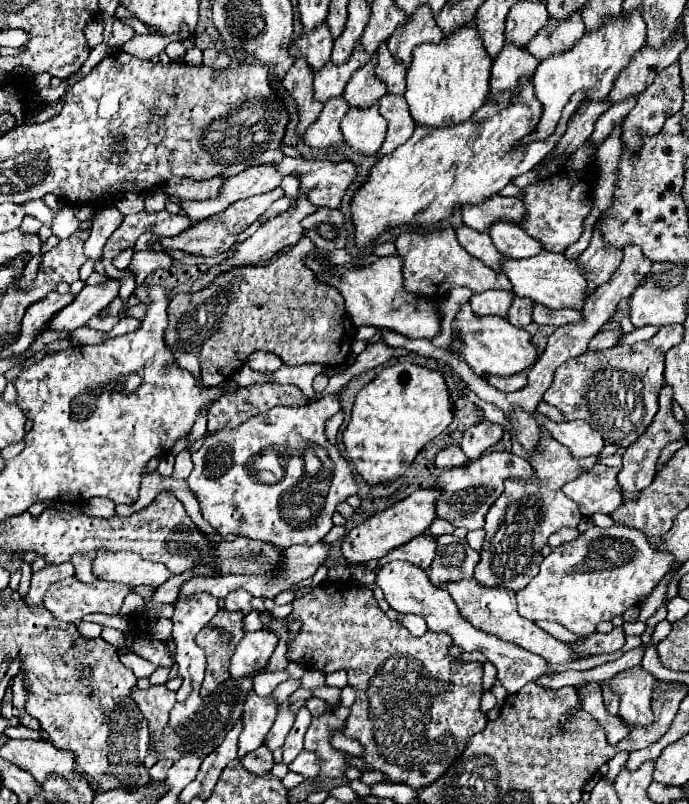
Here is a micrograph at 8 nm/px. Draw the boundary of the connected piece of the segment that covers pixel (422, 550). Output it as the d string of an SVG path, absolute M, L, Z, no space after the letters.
M421 535L421 537L415 537L413 541L389 551L383 559L377 561L375 565L375 571L381 569L385 563L391 563L391 561L409 561L421 569L429 569L431 561L435 557L435 537L431 535Z

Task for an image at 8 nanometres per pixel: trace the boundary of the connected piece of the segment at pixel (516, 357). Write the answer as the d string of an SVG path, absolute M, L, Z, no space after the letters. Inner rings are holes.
M465 303L461 307L461 311L457 313L457 317L453 321L453 333L455 333L455 329L461 329L461 341L465 343L465 347L459 349L457 353L481 377L485 377L485 375L499 375L499 377L517 375L517 373L529 369L539 357L537 347L525 329L511 325L505 317L497 317L497 315L479 317L471 311L469 303Z

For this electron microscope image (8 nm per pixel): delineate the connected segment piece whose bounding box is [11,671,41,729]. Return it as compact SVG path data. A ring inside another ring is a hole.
M19 671L15 677L13 677L13 715L21 719L21 723L25 727L31 727L31 729L41 729L37 725L37 721L33 717L29 717L29 713L25 711L25 701L27 701L27 677L23 675L23 671Z

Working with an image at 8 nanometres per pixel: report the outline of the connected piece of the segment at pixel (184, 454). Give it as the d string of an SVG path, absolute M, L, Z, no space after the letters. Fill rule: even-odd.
M185 447L177 459L175 459L175 471L173 471L173 477L175 479L187 479L193 471L193 461L191 461L191 451L189 447Z

